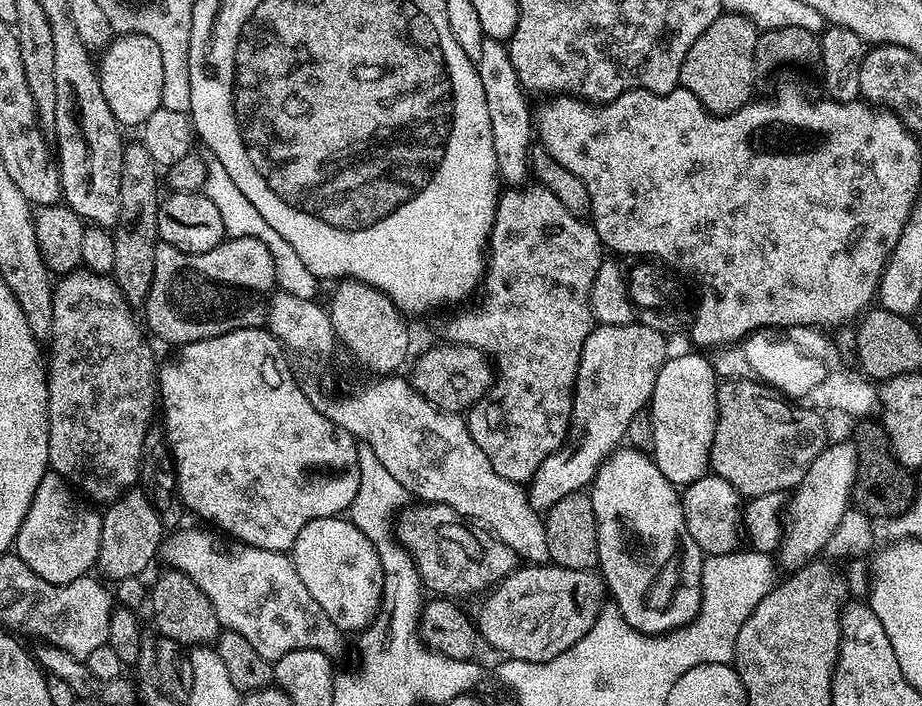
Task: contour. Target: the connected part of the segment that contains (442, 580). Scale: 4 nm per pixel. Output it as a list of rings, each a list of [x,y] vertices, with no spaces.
[[[420,502],[417,505],[417,508],[410,506],[400,513],[398,539],[411,552],[420,580],[429,593],[440,598],[461,598],[460,596],[466,595],[467,592],[483,593],[489,586],[499,584],[504,577],[516,571],[518,567],[516,552],[510,550],[510,546],[503,544],[497,536],[466,522],[464,517],[459,516],[453,508],[445,504]]]

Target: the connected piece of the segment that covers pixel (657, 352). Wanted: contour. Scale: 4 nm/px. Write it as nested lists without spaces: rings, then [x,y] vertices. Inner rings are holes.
[[[633,322],[626,326],[610,326],[602,324],[593,327],[586,338],[582,358],[576,375],[576,388],[572,392],[572,413],[568,423],[568,439],[560,449],[546,458],[542,466],[532,476],[527,489],[532,507],[546,510],[558,502],[558,498],[566,498],[566,494],[585,491],[591,485],[597,469],[610,456],[613,450],[627,437],[630,418],[634,414],[645,411],[649,407],[654,390],[654,382],[658,378],[658,370],[662,370],[665,360],[669,359],[668,344],[665,333],[650,330],[650,326]]]

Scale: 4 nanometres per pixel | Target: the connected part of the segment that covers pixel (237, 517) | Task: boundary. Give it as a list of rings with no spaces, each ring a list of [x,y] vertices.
[[[267,327],[239,328],[214,338],[206,338],[198,342],[190,342],[175,349],[176,356],[161,363],[158,368],[158,404],[164,408],[162,425],[167,436],[168,449],[172,451],[172,460],[176,463],[176,486],[180,500],[185,509],[213,524],[213,529],[219,530],[225,537],[233,541],[249,544],[262,550],[287,553],[292,543],[298,538],[302,526],[306,522],[340,516],[347,513],[348,507],[354,502],[354,494],[358,494],[360,471],[358,470],[357,441],[348,432],[342,432],[330,418],[323,416],[320,411],[302,394],[298,382],[292,377],[291,370],[284,359],[280,343],[271,335]]]

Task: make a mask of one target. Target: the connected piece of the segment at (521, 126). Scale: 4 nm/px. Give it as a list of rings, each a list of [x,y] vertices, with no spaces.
[[[485,37],[482,57],[476,62],[482,90],[486,95],[486,110],[490,115],[491,137],[494,143],[497,175],[511,187],[519,187],[530,174],[531,149],[534,144],[532,112],[523,96],[524,88],[510,62],[507,47],[498,40]]]

